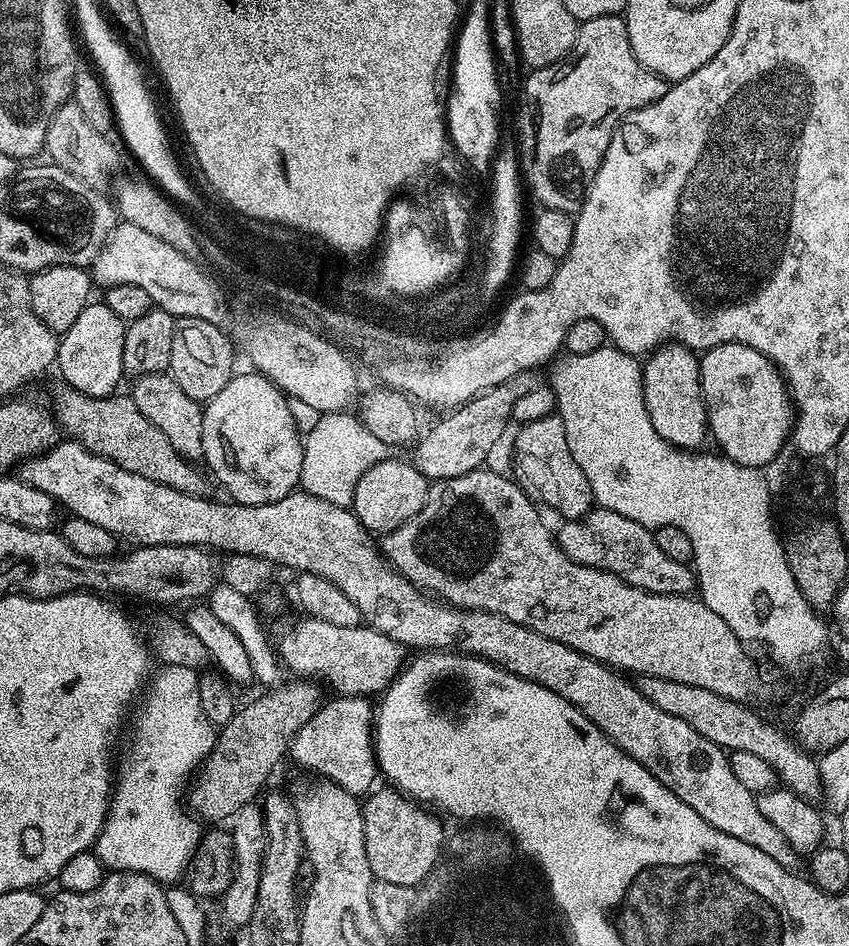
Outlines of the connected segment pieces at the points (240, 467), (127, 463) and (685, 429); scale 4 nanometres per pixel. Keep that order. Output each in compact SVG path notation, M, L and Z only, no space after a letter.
M252 370L245 376L233 375L231 382L203 405L203 463L208 464L214 480L216 475L217 482L232 492L235 503L269 504L297 491L304 446L291 406L289 397L268 377Z
M60 386L54 403L56 423L86 450L122 466L122 470L130 470L130 474L142 474L142 478L150 478L150 482L170 486L182 494L207 497L209 477L203 471L200 473L193 461L182 458L178 450L170 446L170 438L166 438L127 395L120 395L87 396L76 388Z
M675 342L665 343L643 361L644 401L654 430L673 448L696 450L709 435L708 410L700 388L700 362L693 349Z

